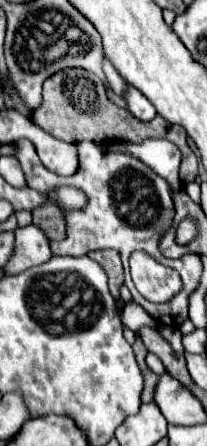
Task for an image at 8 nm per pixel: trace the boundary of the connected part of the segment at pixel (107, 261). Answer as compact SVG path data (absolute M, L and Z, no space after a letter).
M101 250L101 252L91 252L89 254L95 262L101 264L101 268L105 270L107 278L109 278L109 288L111 288L111 294L115 298L115 304L117 304L117 310L123 308L121 304L121 296L119 296L119 288L123 284L123 266L121 266L121 258L117 252L113 250Z

